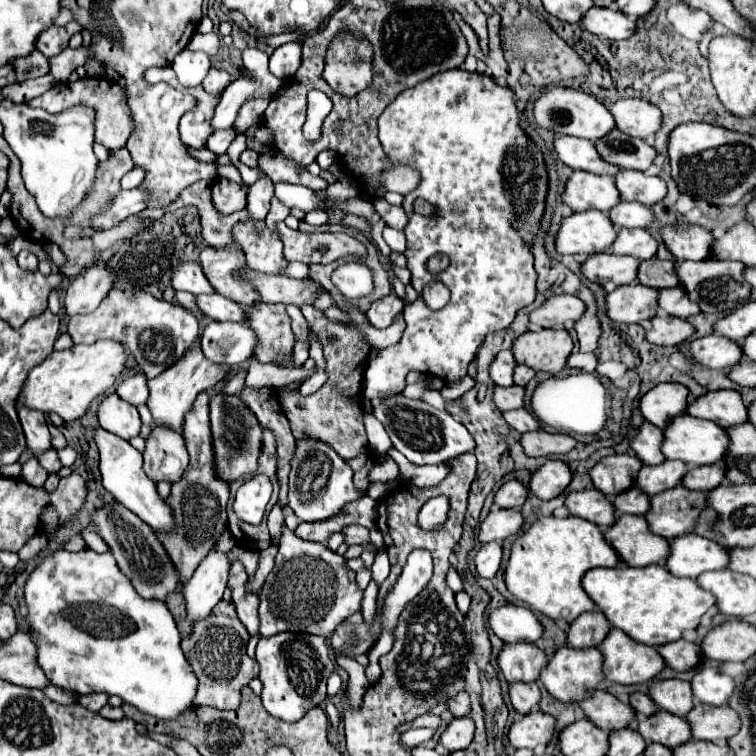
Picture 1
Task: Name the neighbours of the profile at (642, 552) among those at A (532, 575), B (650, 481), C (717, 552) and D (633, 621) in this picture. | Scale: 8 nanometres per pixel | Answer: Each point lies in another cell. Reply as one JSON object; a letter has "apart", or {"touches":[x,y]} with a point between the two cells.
{"A":{"touches":[610,545]},"B":"apart","C":{"touches":[667,553]},"D":{"touches":[641,566]}}

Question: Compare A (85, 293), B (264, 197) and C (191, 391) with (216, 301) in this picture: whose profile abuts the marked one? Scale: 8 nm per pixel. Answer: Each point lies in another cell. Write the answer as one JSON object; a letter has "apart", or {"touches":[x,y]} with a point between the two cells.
{"A":"apart","B":"apart","C":"apart"}

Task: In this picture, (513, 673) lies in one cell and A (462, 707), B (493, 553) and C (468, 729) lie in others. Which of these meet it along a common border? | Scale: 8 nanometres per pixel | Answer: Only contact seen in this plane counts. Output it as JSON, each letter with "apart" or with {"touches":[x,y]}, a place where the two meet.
{"A":"apart","B":"apart","C":"apart"}

